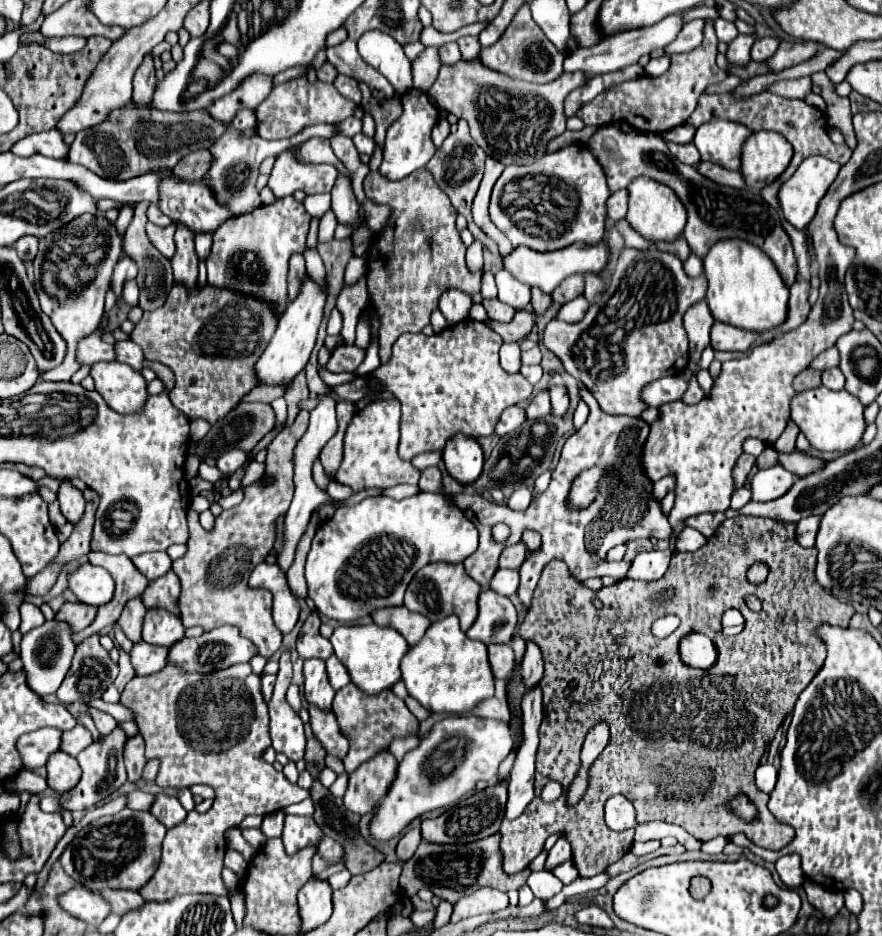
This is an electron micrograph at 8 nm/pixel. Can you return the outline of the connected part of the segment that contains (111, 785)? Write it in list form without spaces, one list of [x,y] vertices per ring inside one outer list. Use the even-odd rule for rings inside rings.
[[[115,728],[107,738],[99,738],[99,742],[93,742],[89,748],[85,748],[77,756],[79,766],[83,768],[83,776],[81,776],[79,784],[73,790],[69,790],[69,792],[65,792],[61,796],[61,806],[65,810],[87,810],[87,808],[93,808],[97,802],[101,802],[107,796],[111,796],[127,780],[125,766],[123,766],[125,742],[127,742],[127,736],[123,734],[123,730]]]

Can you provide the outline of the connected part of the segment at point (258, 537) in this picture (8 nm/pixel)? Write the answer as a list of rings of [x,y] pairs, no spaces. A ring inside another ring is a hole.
[[[301,410],[295,422],[283,428],[267,446],[265,476],[251,486],[243,488],[245,498],[239,506],[223,510],[215,520],[211,532],[203,530],[195,510],[189,510],[189,542],[187,554],[173,562],[173,572],[181,580],[179,608],[183,616],[183,626],[201,626],[213,630],[217,626],[237,626],[245,638],[249,638],[261,656],[271,658],[281,648],[283,634],[277,630],[271,618],[273,594],[265,588],[249,588],[249,574],[257,564],[261,564],[275,544],[275,524],[277,518],[289,510],[293,500],[293,448],[297,440],[305,434],[309,424],[309,412]],[[269,478],[271,482],[263,482]]]

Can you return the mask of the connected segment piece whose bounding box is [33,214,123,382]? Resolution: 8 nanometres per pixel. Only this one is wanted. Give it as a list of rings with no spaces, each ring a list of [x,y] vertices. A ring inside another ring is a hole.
[[[83,214],[83,216],[75,218],[71,224],[67,224],[65,228],[39,240],[39,252],[33,260],[35,290],[37,290],[37,296],[41,302],[41,310],[51,318],[53,326],[67,342],[65,362],[61,366],[45,372],[41,380],[68,381],[70,371],[72,377],[81,368],[81,364],[77,362],[77,344],[81,338],[95,332],[101,322],[105,292],[109,288],[113,268],[115,268],[117,260],[121,258],[121,254],[123,254],[121,238],[117,236],[115,226],[109,224],[105,216]],[[87,254],[99,254],[99,258],[95,258],[97,262],[87,264],[85,262]],[[77,256],[83,258],[81,266],[91,266],[95,270],[95,276],[77,276]]]

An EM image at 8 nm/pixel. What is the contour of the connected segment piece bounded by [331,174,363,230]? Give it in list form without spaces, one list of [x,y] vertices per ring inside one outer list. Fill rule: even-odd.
[[[339,174],[337,182],[335,182],[333,190],[331,190],[331,196],[333,196],[331,210],[335,212],[337,222],[339,224],[349,224],[349,226],[353,226],[353,230],[357,230],[363,222],[359,220],[359,204],[355,200],[353,190],[351,190],[349,178]]]

